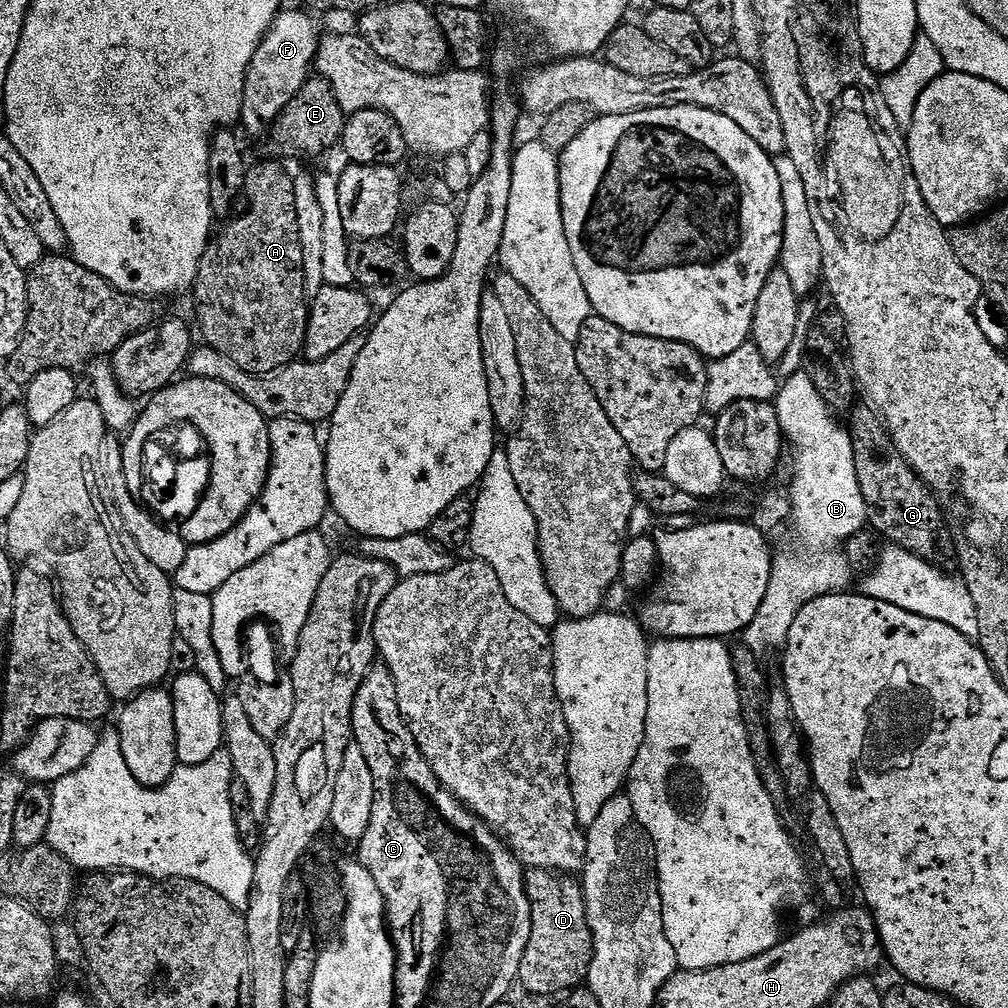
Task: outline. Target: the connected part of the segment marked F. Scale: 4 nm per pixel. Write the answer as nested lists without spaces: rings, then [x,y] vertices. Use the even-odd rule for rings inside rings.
[[[280,11],[248,67],[239,123],[244,124],[245,130],[252,136],[260,136],[263,132],[265,135],[271,129],[288,103],[296,97],[298,90],[302,90],[304,83],[309,80],[310,69],[316,63],[322,32],[316,29],[307,11],[299,11]]]

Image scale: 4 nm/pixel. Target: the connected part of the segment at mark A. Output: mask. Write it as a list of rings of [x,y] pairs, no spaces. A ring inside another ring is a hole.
[[[268,160],[265,164],[253,163],[246,174],[244,183],[243,199],[248,199],[248,209],[240,217],[229,219],[223,226],[224,233],[220,237],[217,235],[214,242],[209,243],[204,252],[202,262],[198,266],[198,274],[194,285],[196,292],[196,316],[200,319],[200,332],[204,335],[203,343],[209,348],[218,350],[218,354],[226,354],[234,366],[246,370],[255,376],[265,376],[271,372],[276,372],[280,368],[285,368],[287,364],[297,363],[301,359],[308,333],[308,314],[310,311],[310,297],[308,287],[304,284],[304,267],[302,266],[302,242],[298,238],[298,214],[294,210],[294,176],[288,173],[280,164]]]

